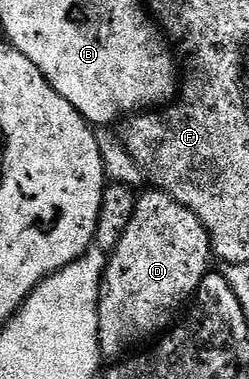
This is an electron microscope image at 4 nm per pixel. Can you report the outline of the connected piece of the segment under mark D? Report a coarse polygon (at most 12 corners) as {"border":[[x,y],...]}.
{"border":[[138,194],[108,256],[97,336],[116,360],[170,330],[210,274],[209,234]]}

